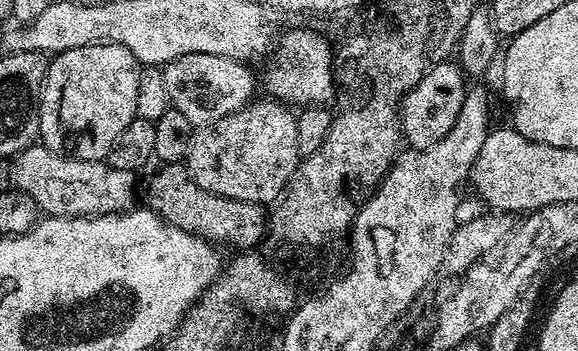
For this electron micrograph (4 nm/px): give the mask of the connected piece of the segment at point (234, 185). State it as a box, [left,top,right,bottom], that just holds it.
[184,101,300,205]

